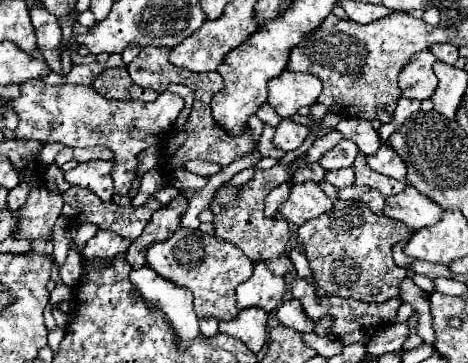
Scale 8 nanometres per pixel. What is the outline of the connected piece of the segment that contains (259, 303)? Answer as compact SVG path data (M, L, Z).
M258 262L250 280L236 288L236 306L244 308L260 308L264 312L272 312L278 308L278 302L284 298L286 280L274 276L264 262Z

